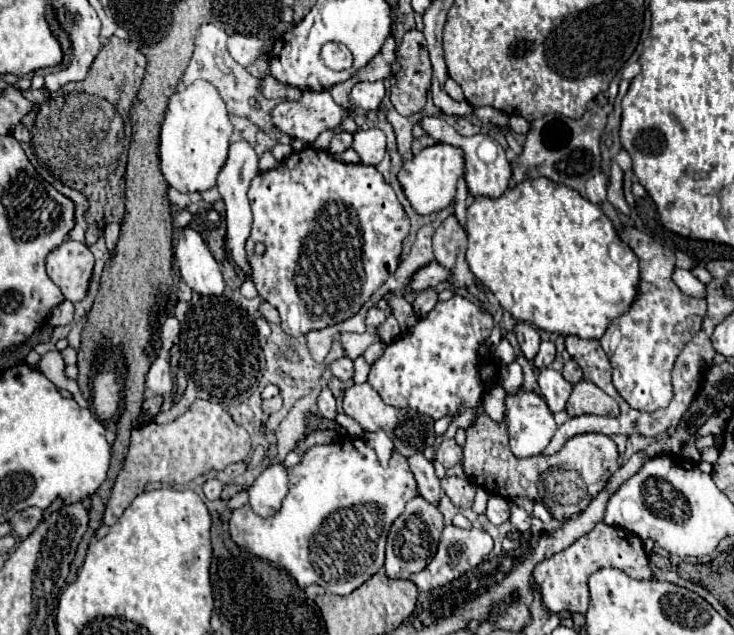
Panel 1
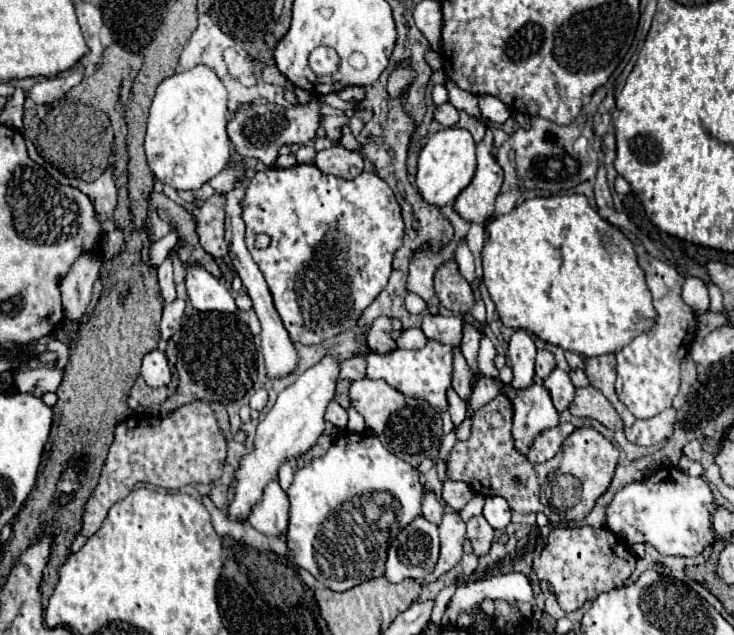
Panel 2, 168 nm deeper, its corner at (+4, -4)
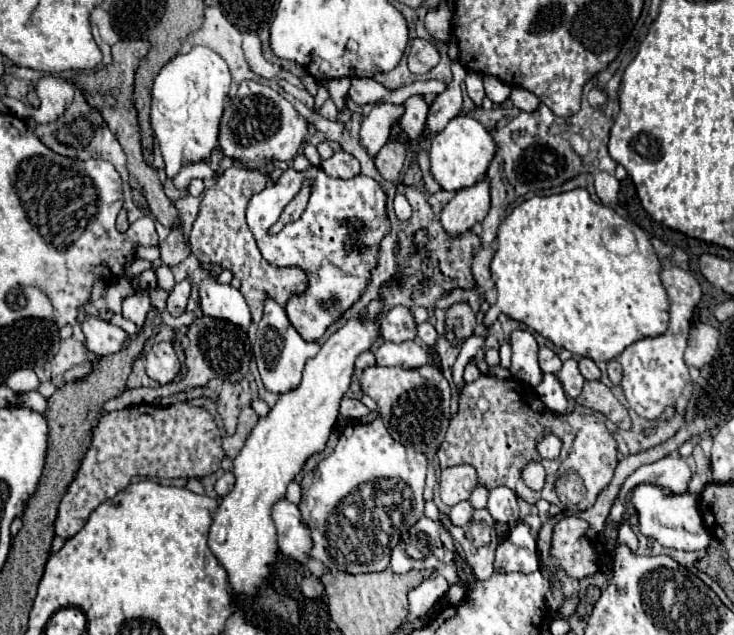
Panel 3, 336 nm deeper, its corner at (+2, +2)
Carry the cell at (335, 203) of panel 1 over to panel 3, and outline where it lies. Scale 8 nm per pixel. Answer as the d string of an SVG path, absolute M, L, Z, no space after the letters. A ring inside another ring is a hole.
M311 167L303 173L295 169L287 169L281 179L275 181L273 187L263 189L253 195L247 207L247 223L257 239L257 247L261 255L277 265L301 267L309 277L309 287L305 293L291 297L285 311L291 325L305 341L317 341L325 329L337 321L363 293L371 269L379 257L379 243L383 235L389 231L389 221L385 217L385 193L373 179L365 175L357 175L353 179L333 179L323 169ZM303 181L311 181L311 195L303 215L289 223L281 233L271 235L269 227L277 223L285 205L301 191ZM349 217L357 217L365 221L365 231L359 239L359 249L349 251L347 239L351 229L345 227Z

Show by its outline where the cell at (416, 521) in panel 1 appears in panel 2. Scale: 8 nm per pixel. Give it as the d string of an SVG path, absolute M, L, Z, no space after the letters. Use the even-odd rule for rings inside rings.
M419 515L405 529L401 529L395 543L391 543L385 565L385 577L391 583L401 583L403 579L421 581L433 571L437 557L437 525L429 523L423 515Z

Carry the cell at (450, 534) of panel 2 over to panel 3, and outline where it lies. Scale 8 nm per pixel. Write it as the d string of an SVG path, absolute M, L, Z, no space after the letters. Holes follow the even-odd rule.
M461 501L457 503L455 507L451 507L451 523L453 525L465 525L471 521L471 515L473 515L473 507L469 501Z

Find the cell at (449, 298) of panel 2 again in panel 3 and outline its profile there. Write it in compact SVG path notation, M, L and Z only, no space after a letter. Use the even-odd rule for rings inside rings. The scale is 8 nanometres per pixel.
M457 303L445 313L445 331L453 331L457 339L467 339L475 329L475 313L467 303Z

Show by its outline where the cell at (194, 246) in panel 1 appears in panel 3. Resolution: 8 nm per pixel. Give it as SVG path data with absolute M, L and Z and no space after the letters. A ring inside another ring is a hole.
M213 277L205 279L199 287L201 295L201 307L207 317L213 319L225 319L231 321L245 331L251 325L251 313L247 307L247 301L239 293L239 289L233 289L231 285L219 285Z

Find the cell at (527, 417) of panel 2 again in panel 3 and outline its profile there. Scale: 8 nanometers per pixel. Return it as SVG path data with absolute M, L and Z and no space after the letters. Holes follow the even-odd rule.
M543 375L543 381L535 387L541 401L547 405L549 411L555 411L555 413L565 413L567 411L567 397L565 397L565 391L559 383L559 379L555 375Z

